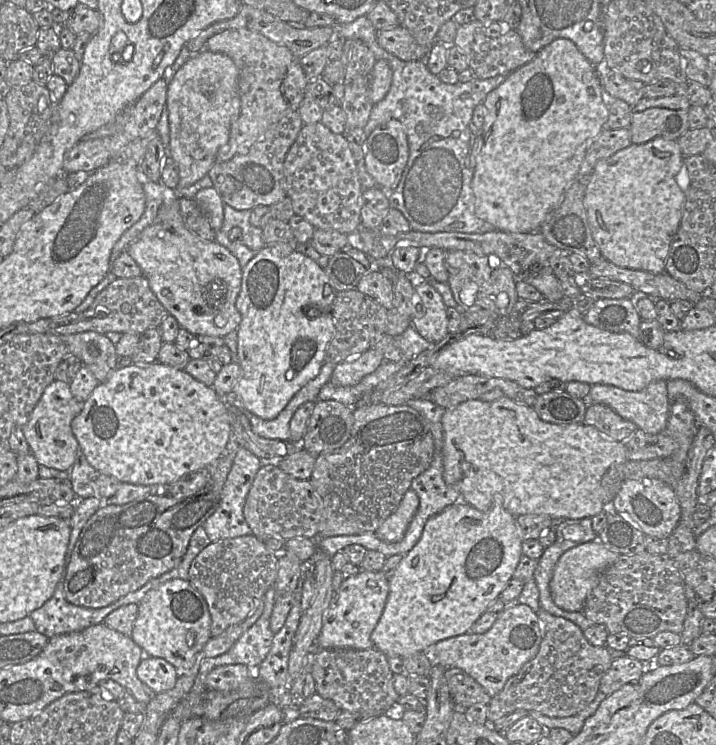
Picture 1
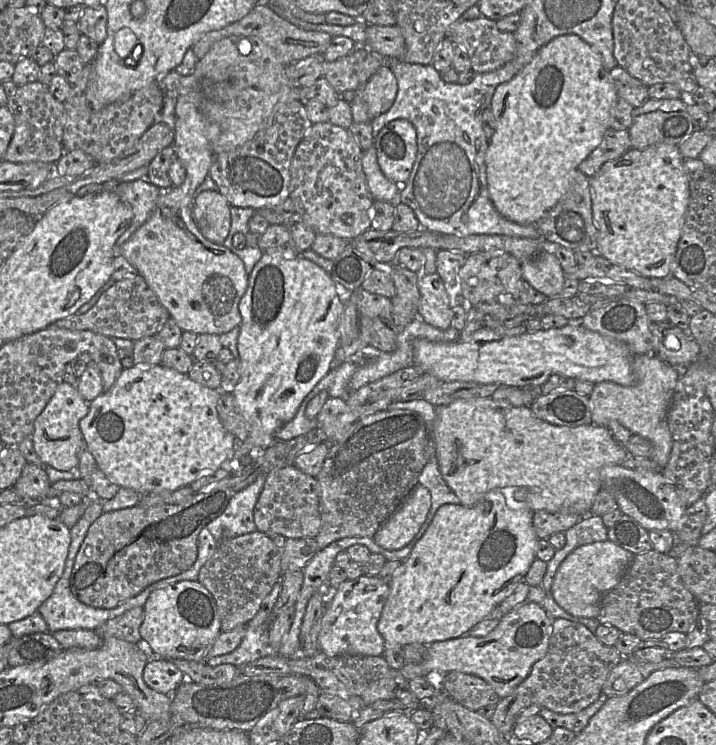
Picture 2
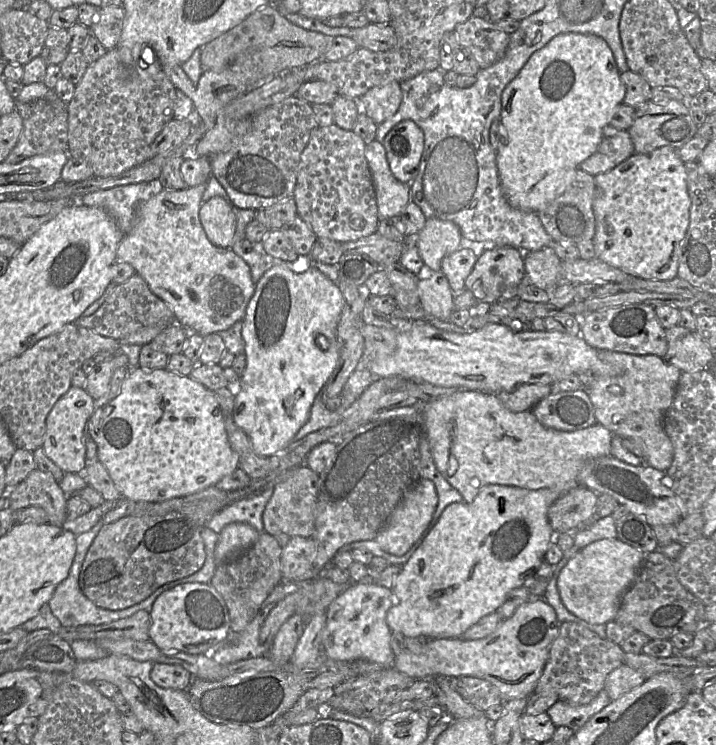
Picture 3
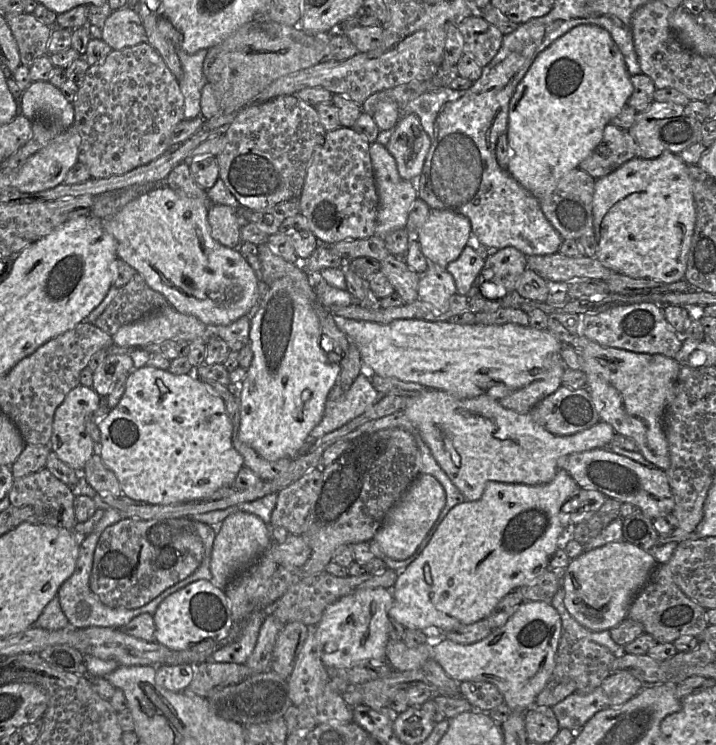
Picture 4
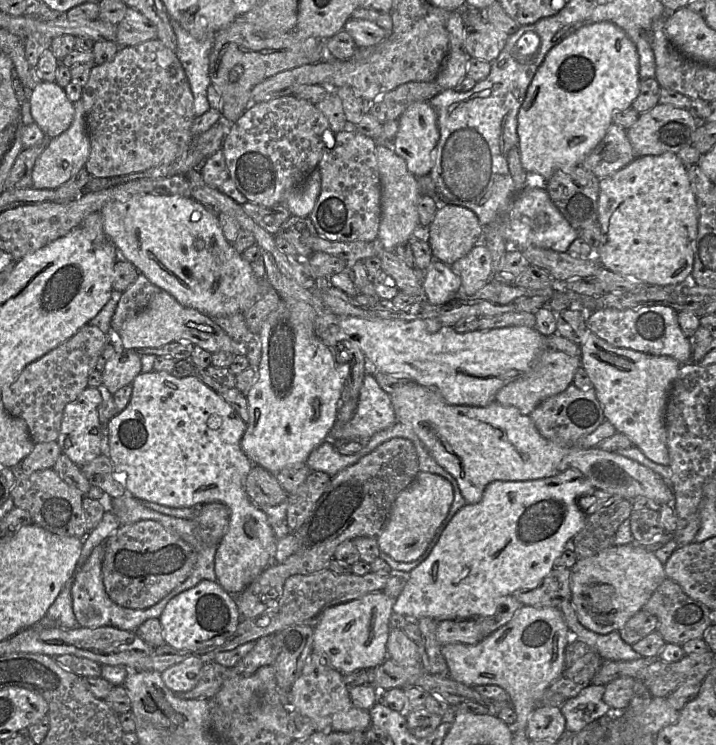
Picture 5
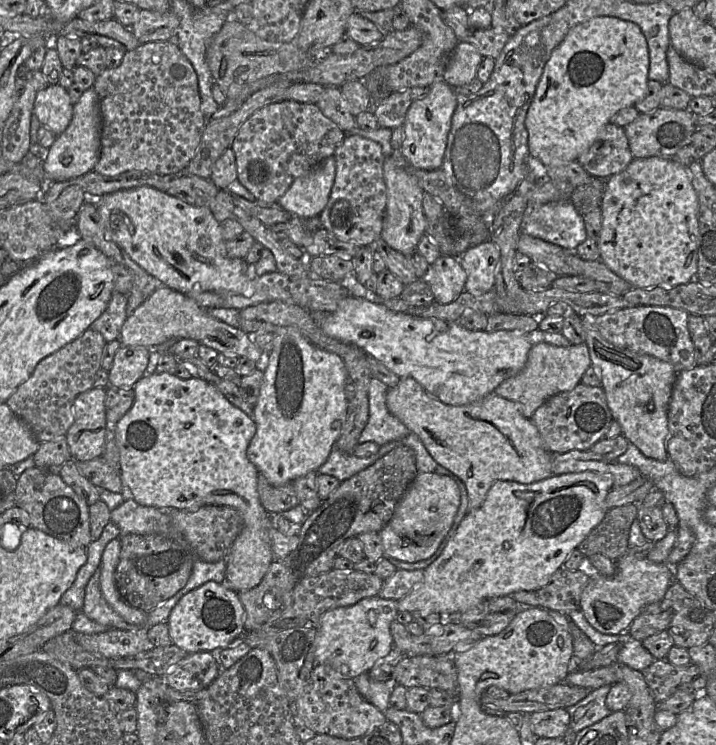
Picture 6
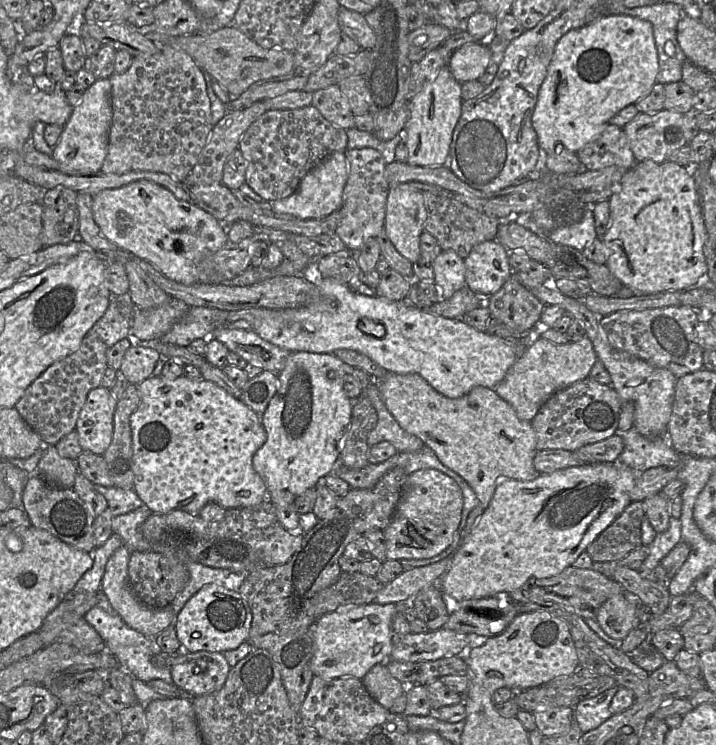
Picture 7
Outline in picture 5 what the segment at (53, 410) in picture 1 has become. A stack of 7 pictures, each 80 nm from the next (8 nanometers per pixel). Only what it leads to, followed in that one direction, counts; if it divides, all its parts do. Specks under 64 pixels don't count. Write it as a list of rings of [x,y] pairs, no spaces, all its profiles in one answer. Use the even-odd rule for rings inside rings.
[[[102,386],[97,388],[87,387],[64,408],[61,428],[56,441],[62,450],[62,454],[78,466],[93,460],[100,454],[107,454],[103,451],[103,440],[100,436],[101,422],[98,414],[103,401],[103,392],[104,387]]]

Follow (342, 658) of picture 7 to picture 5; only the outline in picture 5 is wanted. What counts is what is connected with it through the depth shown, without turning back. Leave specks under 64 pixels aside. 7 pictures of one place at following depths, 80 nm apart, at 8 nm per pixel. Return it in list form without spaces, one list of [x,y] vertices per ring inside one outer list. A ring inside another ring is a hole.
[[[380,591],[327,608],[314,627],[313,651],[326,659],[329,665],[342,675],[381,665],[387,659],[386,644],[394,602],[394,598]]]

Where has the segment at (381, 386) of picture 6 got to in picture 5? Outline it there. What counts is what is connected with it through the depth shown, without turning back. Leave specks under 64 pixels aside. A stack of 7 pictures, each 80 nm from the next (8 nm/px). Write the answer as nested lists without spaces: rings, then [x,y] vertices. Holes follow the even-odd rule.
[[[366,373],[353,417],[343,425],[336,422],[329,439],[332,442],[369,439],[396,422],[389,394],[380,387],[373,375]]]

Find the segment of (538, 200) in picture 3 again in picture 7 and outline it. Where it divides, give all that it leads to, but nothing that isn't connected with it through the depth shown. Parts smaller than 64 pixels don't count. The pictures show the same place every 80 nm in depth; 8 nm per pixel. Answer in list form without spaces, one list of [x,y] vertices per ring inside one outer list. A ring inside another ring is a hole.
[[[626,14],[604,15],[586,26],[568,31],[556,44],[532,115],[532,126],[540,149],[550,155],[556,153],[557,144],[562,144],[564,149],[577,152],[597,139],[611,117],[650,93],[658,70],[658,53],[649,21]]]

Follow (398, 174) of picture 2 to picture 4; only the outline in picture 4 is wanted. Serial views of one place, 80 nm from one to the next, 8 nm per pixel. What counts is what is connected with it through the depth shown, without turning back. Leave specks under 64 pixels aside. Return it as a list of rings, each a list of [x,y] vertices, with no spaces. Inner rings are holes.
[[[411,113],[398,121],[386,148],[395,158],[401,178],[413,180],[419,177],[430,146],[419,117]]]

